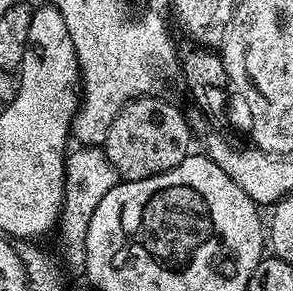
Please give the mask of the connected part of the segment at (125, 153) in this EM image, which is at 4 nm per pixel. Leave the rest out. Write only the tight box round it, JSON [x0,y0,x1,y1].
[105,97,192,182]

